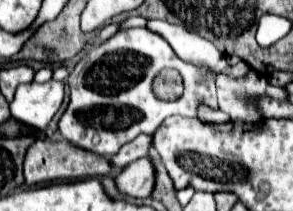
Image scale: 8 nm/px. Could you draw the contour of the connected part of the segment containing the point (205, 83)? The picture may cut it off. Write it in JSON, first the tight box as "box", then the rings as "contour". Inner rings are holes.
{"box":[58,27,218,155],"contour":[[[132,27],[132,29],[118,31],[114,37],[110,37],[108,41],[104,41],[96,49],[92,49],[70,73],[68,89],[70,89],[70,103],[58,123],[58,129],[64,135],[64,139],[68,139],[70,143],[84,147],[88,151],[94,151],[98,155],[116,155],[124,143],[136,139],[140,133],[154,135],[154,131],[170,115],[198,117],[200,105],[206,105],[214,111],[218,109],[216,73],[212,73],[208,67],[200,67],[200,65],[192,65],[192,63],[182,61],[174,53],[174,49],[168,45],[168,41],[164,41],[164,37],[160,37],[158,33],[154,33],[146,27]],[[162,69],[176,69],[178,73],[182,73],[184,93],[176,101],[164,101],[164,99],[156,97],[156,93],[152,89],[154,79],[158,77],[158,73]]]}

